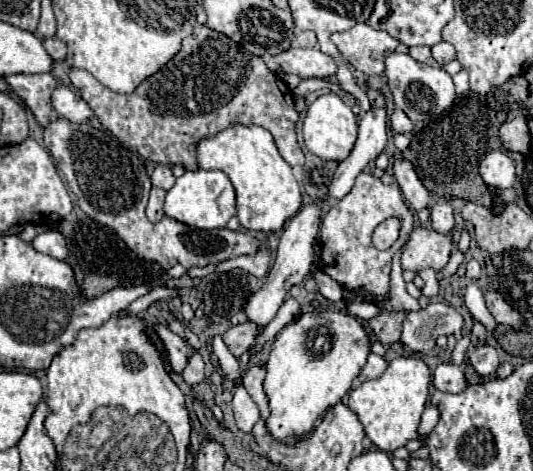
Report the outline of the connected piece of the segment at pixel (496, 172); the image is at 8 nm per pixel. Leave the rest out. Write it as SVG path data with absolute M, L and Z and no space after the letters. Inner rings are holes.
M490 151L480 161L480 175L488 187L510 189L516 183L514 161L504 151Z

